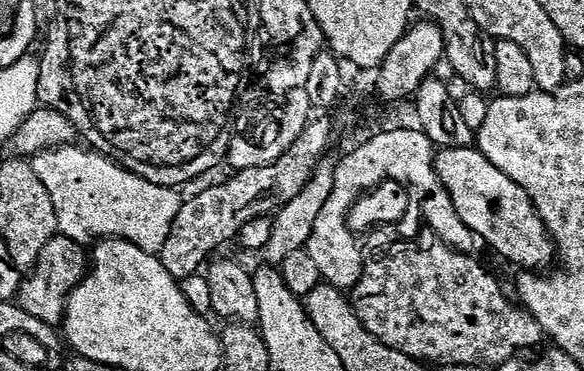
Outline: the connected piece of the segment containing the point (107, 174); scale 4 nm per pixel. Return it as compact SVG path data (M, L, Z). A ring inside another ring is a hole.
M80 145L61 146L58 150L44 150L32 159L31 165L35 176L43 180L43 188L51 196L51 204L55 204L55 216L57 217L57 229L64 237L84 243L85 238L93 237L93 240L107 238L122 238L124 242L135 244L143 252L160 255L167 238L171 234L175 218L179 216L183 203L182 196L172 186L160 186L151 184L146 178L140 178L137 174L125 169L114 159L98 154L92 149L80 150Z

